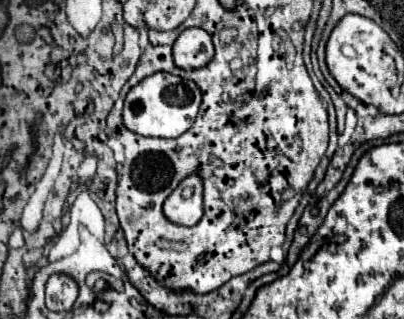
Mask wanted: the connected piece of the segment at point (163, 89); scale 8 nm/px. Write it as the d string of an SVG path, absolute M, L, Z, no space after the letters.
M155 72L129 90L123 106L123 122L131 132L141 136L177 138L193 126L199 104L201 90L193 80L185 80L169 72Z

